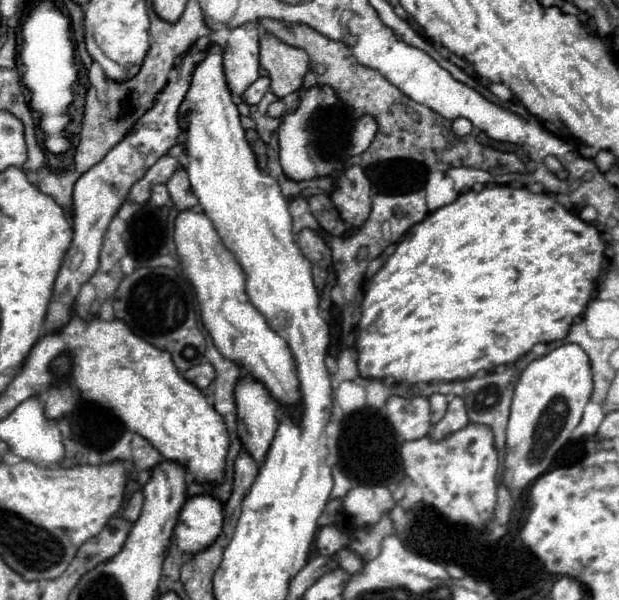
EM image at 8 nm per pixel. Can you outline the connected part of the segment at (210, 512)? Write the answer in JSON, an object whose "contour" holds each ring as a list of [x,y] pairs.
{"contour":[[[193,496],[185,502],[175,526],[177,548],[185,554],[197,554],[209,548],[223,528],[223,506],[211,496]]]}

